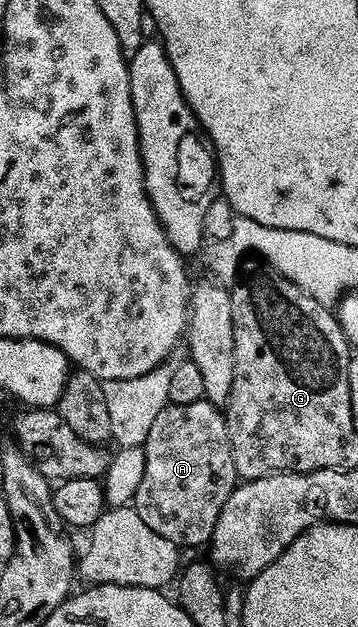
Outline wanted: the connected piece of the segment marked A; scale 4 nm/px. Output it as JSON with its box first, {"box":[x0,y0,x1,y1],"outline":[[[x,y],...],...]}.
{"box":[133,399,241,549],"outline":[[[208,399],[193,402],[193,406],[170,403],[165,410],[161,410],[161,414],[157,414],[157,422],[153,422],[153,431],[149,433],[145,447],[145,479],[141,482],[141,490],[137,490],[133,505],[141,522],[145,522],[153,534],[161,534],[161,538],[173,542],[180,549],[210,545],[217,530],[217,522],[232,493],[241,483],[233,462],[233,446],[229,442],[226,415]]]}

